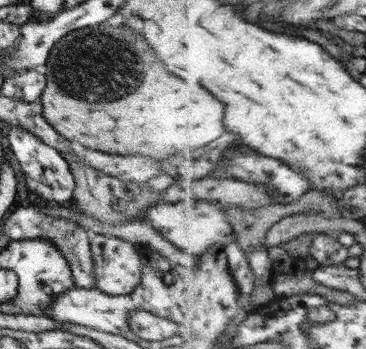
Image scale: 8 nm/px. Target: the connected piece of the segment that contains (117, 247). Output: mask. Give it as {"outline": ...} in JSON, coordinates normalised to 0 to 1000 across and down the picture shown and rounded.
{"outline":[[[243,670],[251,799],[284,842],[347,845],[383,808],[388,716],[322,679]]]}

